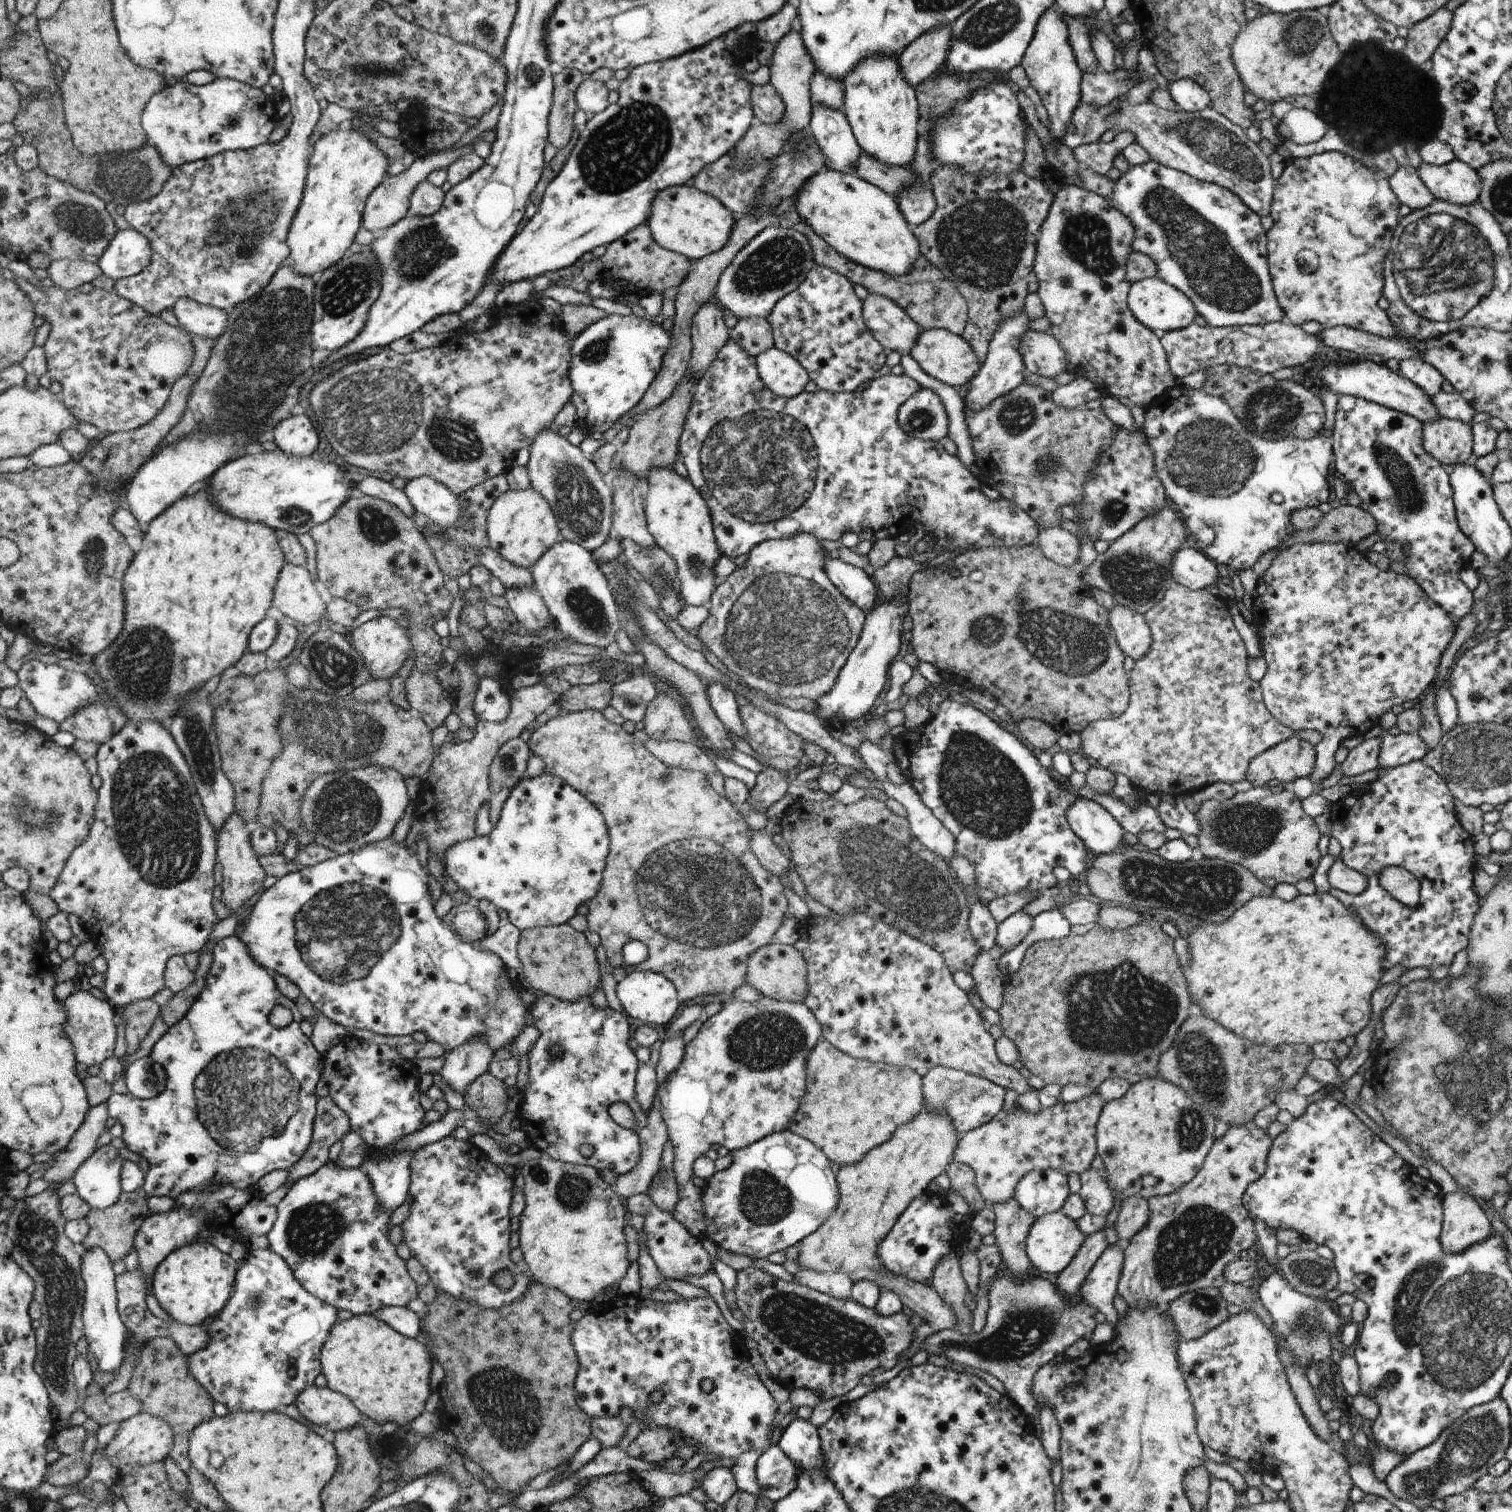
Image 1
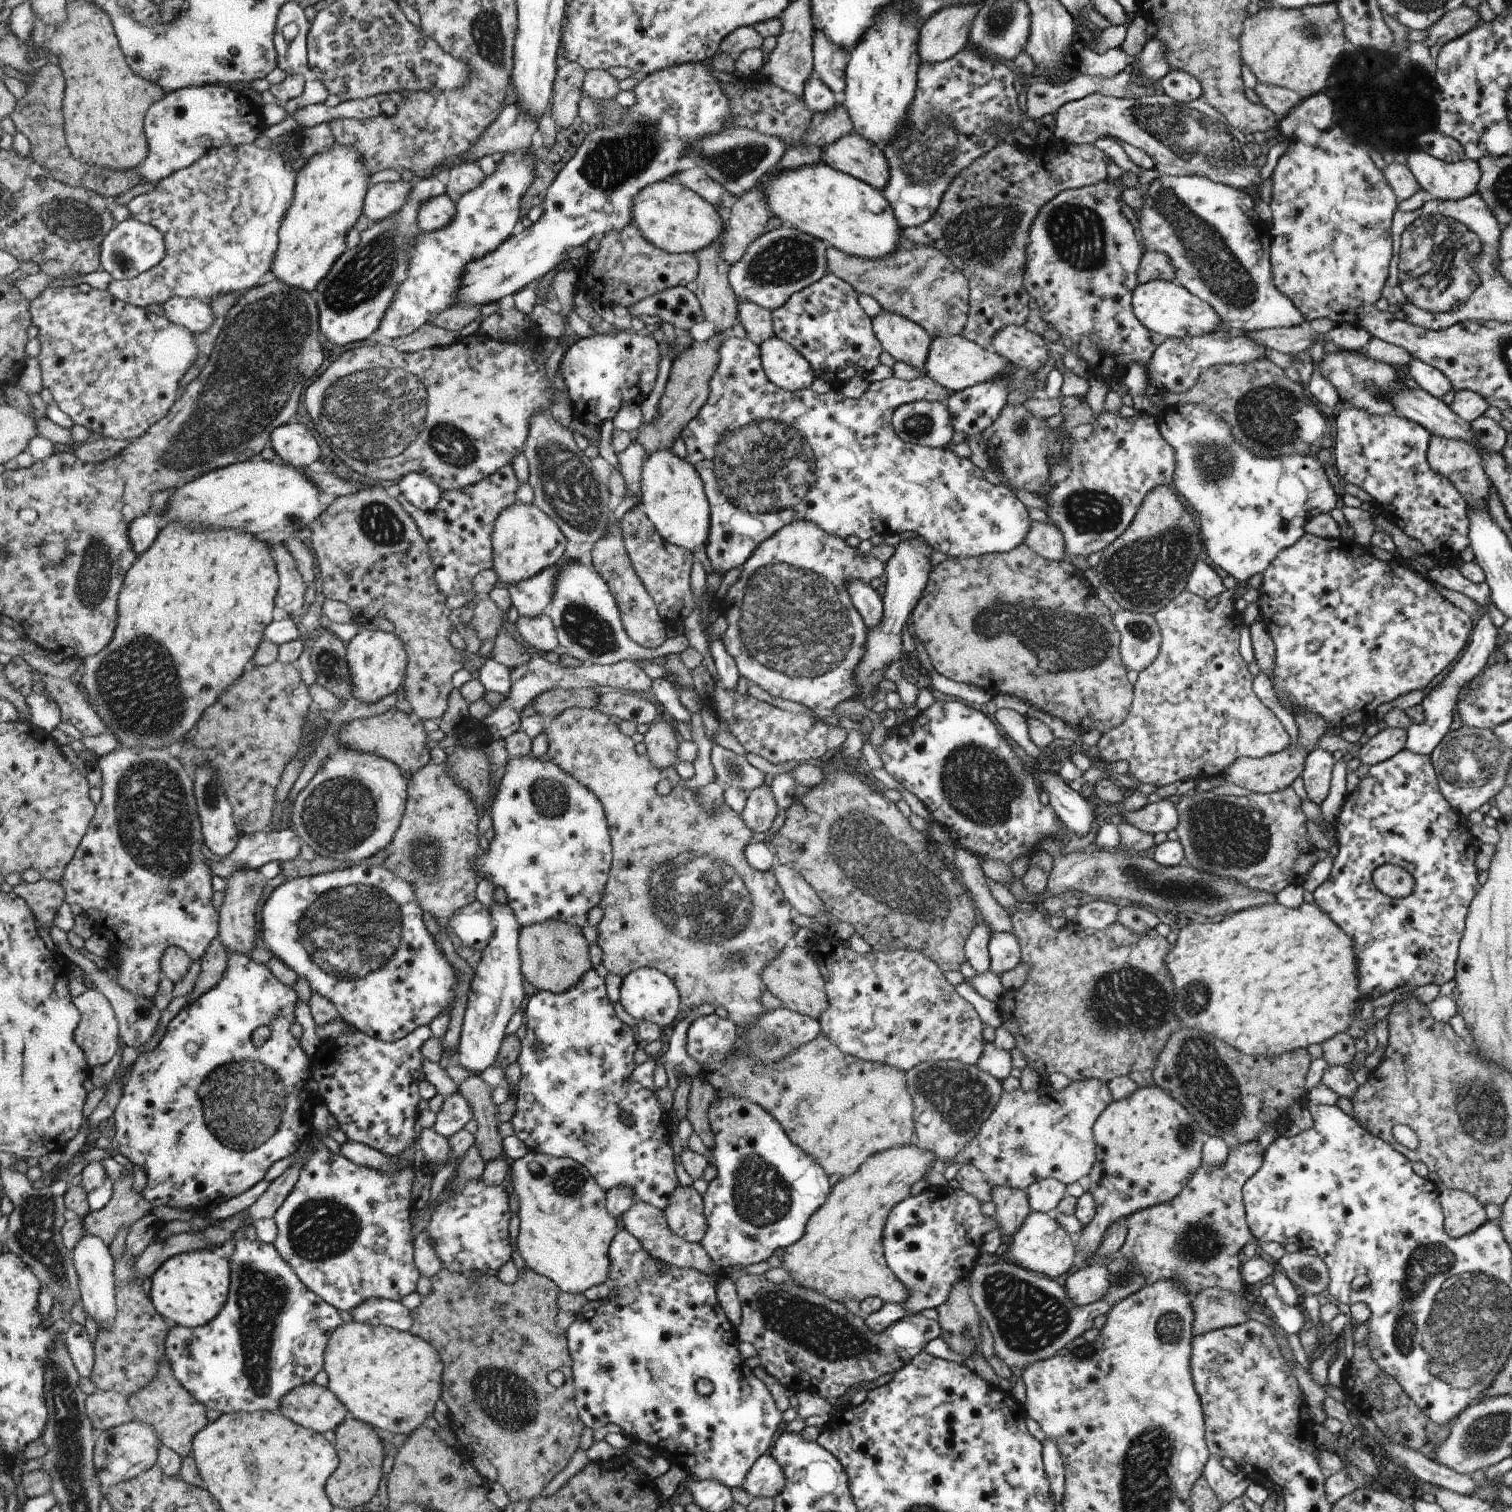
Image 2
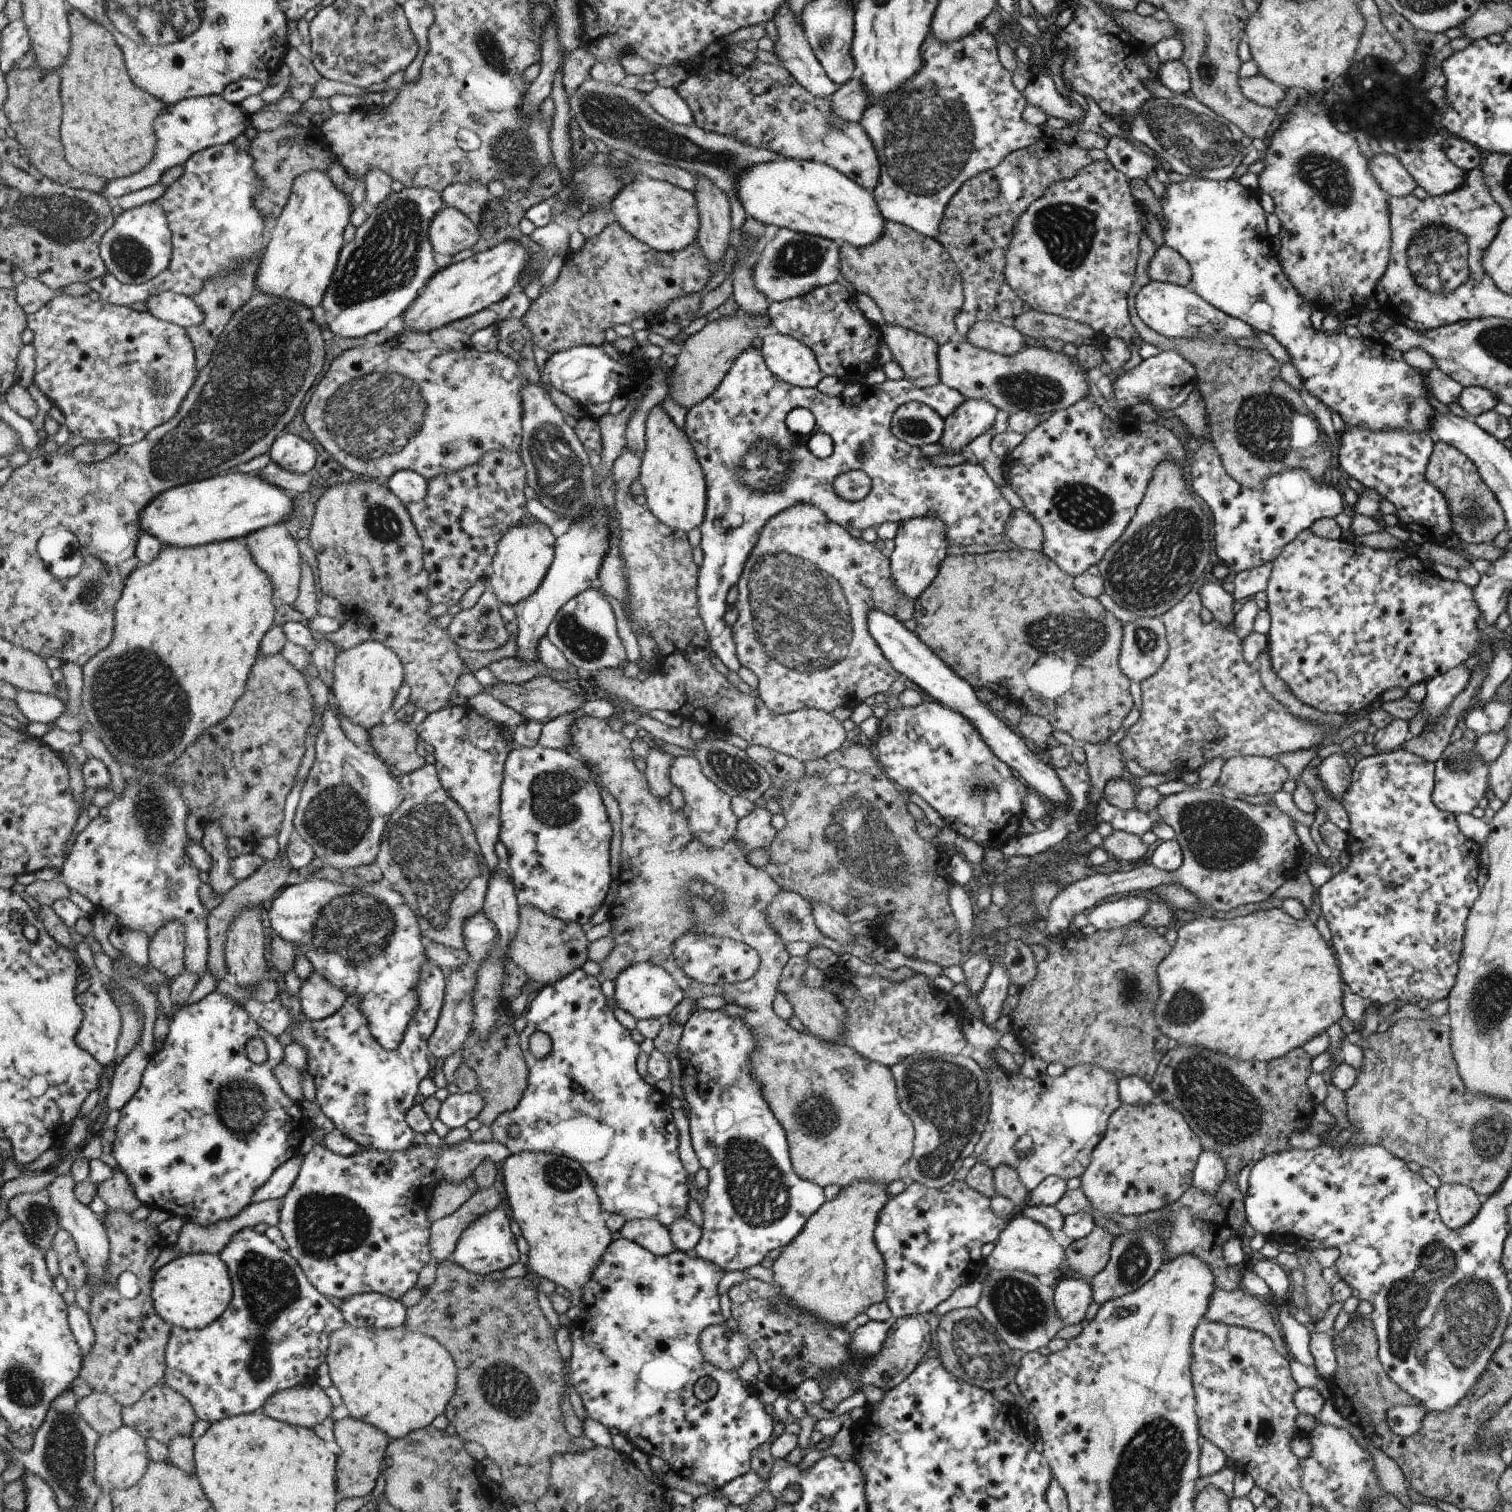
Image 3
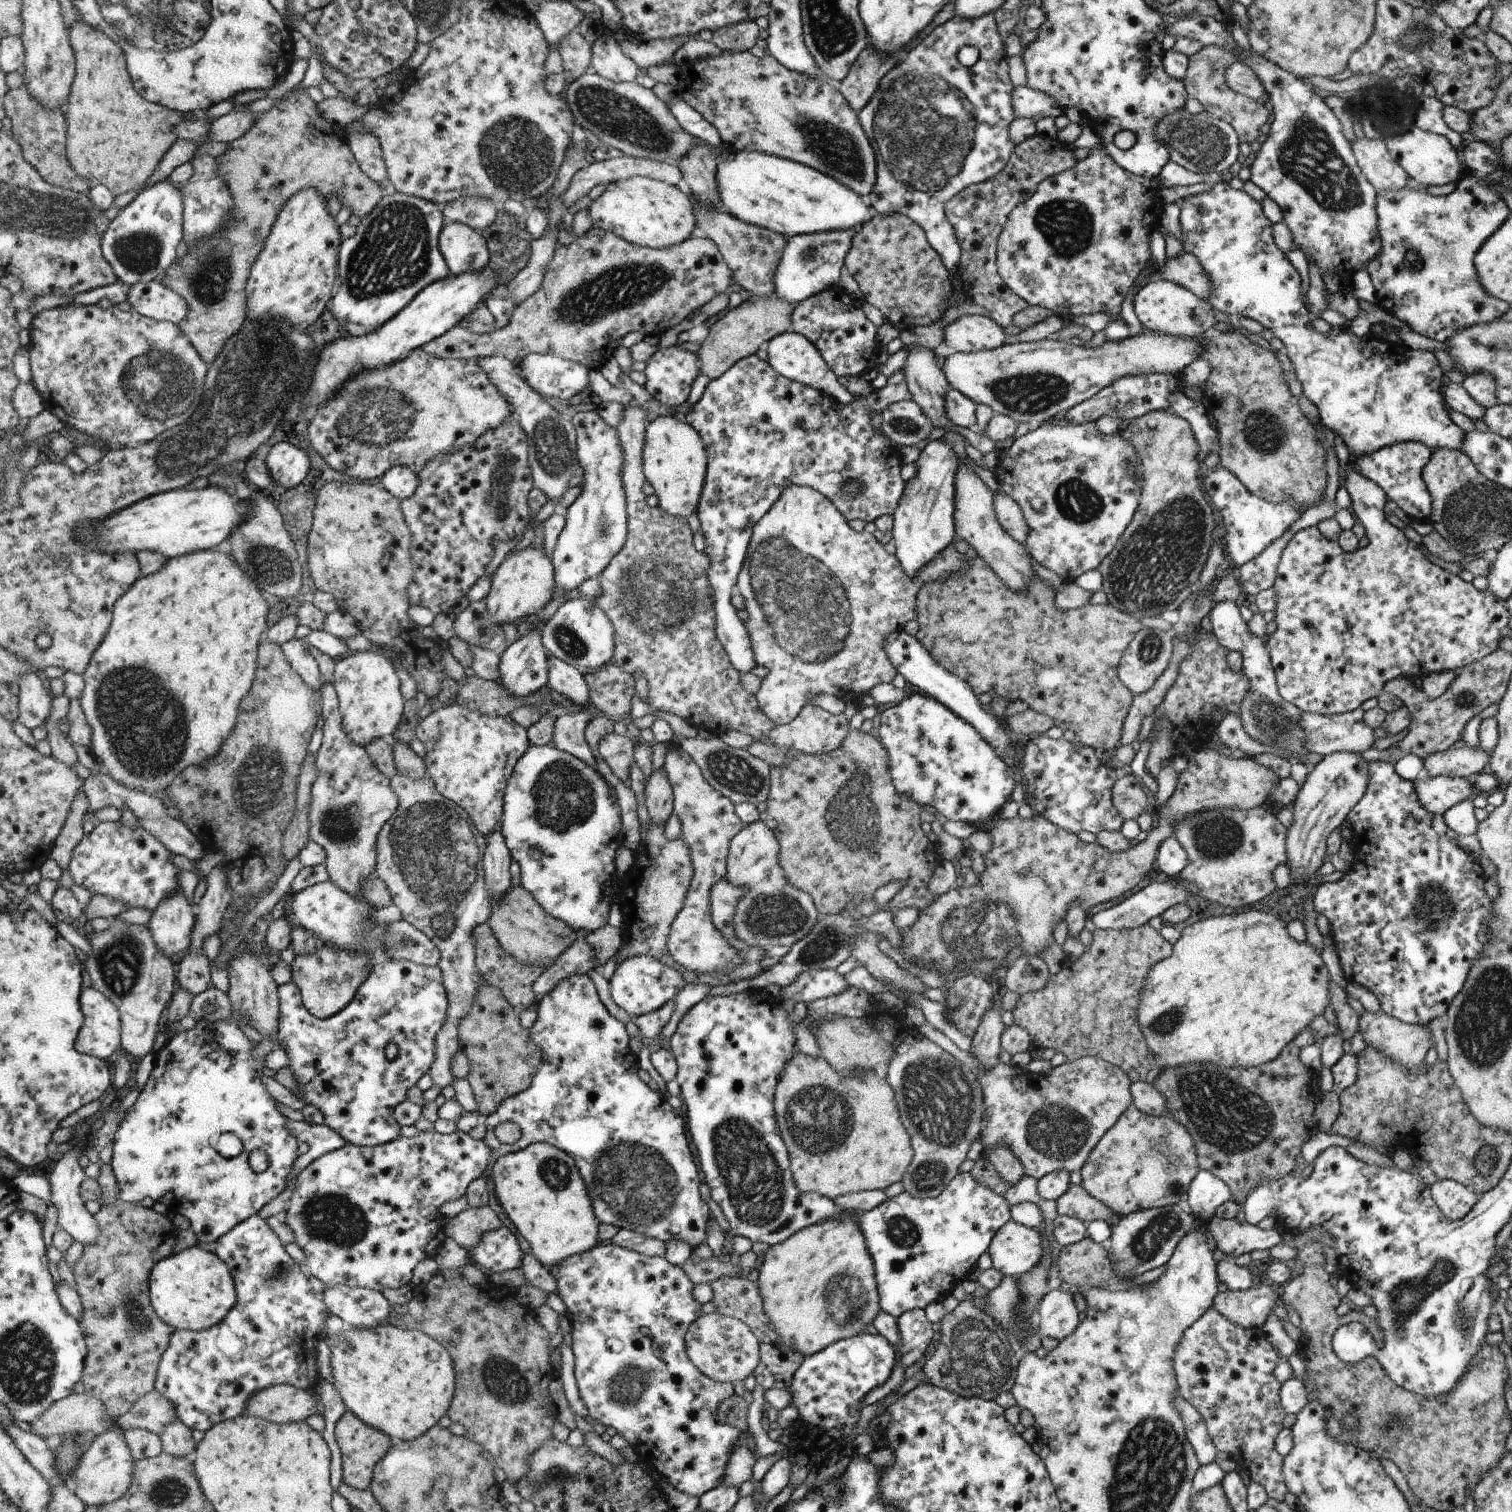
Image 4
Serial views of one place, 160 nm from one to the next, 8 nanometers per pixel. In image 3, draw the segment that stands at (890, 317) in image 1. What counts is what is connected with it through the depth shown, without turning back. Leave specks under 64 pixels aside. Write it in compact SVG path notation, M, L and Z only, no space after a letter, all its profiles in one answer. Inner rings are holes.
M885 324L882 334L894 360L904 371L904 379L912 381L919 389L942 383L937 341L902 325Z

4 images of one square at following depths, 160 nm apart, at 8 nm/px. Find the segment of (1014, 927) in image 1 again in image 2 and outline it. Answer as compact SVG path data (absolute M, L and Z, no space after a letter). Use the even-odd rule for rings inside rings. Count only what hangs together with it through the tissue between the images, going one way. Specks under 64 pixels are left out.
M991 931L988 945L992 970L996 976L1020 964L1021 949L1013 932Z

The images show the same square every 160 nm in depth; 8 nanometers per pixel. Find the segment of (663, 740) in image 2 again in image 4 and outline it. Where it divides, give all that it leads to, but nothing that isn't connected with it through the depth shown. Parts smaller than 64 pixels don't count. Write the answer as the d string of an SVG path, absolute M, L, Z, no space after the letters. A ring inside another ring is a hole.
M654 771L645 785L645 804L651 822L665 828L666 821L673 813L673 788L663 771Z

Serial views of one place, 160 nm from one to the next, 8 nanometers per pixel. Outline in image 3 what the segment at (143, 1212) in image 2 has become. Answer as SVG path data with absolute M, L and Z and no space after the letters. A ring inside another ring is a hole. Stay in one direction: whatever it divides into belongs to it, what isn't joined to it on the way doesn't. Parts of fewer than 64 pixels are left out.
M114 1169L112 1176L107 1181L97 1185L97 1195L106 1203L107 1212L132 1213L141 1206L128 1177L117 1169Z

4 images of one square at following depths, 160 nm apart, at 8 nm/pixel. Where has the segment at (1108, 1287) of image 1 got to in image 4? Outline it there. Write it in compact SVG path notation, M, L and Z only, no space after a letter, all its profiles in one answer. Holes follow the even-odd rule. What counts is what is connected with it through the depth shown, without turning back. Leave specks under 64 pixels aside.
M1066 1287L1054 1289L1039 1300L1038 1333L1041 1338L1046 1336L1060 1342L1070 1336L1080 1324L1073 1298L1074 1291L1075 1289Z

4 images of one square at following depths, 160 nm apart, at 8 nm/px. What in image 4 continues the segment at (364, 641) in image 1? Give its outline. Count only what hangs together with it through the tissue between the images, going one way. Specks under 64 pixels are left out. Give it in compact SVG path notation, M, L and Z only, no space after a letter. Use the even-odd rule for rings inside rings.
M376 649L354 652L337 660L332 684L337 691L342 712L343 730L348 738L362 747L382 736L394 734L402 718L404 699L400 696L401 680L394 664Z

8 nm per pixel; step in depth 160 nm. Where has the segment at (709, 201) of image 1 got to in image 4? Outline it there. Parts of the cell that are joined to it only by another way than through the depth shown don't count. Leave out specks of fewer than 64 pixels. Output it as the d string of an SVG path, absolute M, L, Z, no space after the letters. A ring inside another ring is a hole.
M643 175L620 179L606 185L606 189L587 206L592 227L611 232L625 241L641 247L664 248L690 238L696 227L696 214L690 196L675 185Z

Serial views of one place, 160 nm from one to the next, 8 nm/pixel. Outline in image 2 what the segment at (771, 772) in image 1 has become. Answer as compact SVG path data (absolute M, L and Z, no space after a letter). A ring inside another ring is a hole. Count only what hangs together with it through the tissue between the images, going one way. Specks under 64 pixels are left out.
M765 784L754 788L748 794L745 810L741 814L753 833L766 833L766 830L772 826L778 814L778 806L774 796L766 790Z

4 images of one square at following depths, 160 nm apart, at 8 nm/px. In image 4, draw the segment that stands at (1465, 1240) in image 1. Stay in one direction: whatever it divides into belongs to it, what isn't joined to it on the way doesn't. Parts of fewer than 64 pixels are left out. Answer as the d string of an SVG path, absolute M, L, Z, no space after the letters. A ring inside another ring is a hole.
M1452 1178L1436 1181L1431 1195L1438 1208L1450 1220L1464 1218L1479 1201L1479 1196Z

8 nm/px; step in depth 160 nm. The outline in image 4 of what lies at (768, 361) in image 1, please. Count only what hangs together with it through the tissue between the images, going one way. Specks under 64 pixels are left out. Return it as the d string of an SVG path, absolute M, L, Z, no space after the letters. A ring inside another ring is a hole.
M788 331L778 335L776 338L769 340L768 344L768 361L773 365L776 372L790 380L798 381L799 383L810 385L812 388L818 389L820 392L836 397L842 404L850 404L856 400L856 396L840 385L837 373L826 364L821 351L817 345L809 338L802 336L796 331Z

